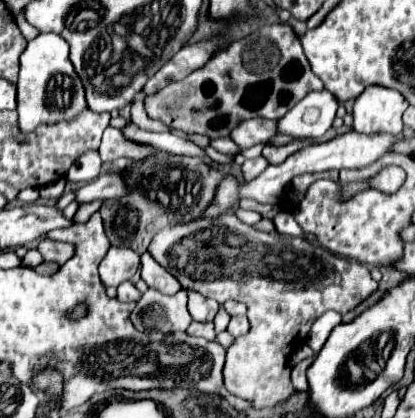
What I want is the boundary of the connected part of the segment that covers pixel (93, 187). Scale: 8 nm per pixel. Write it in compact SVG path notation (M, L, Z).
M112 173L112 175L100 175L96 177L94 181L78 187L76 191L76 203L82 205L82 203L90 203L90 201L104 201L104 199L118 199L126 193L124 189L124 181L118 173Z

